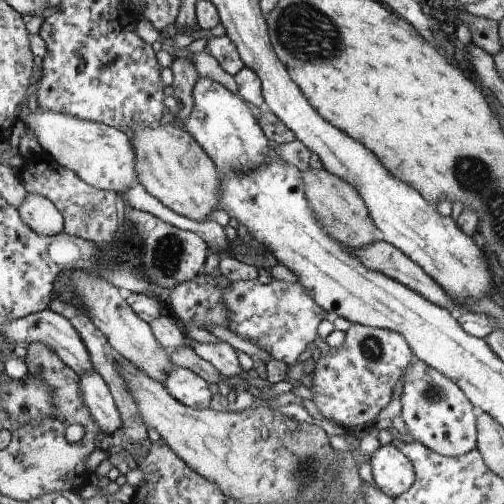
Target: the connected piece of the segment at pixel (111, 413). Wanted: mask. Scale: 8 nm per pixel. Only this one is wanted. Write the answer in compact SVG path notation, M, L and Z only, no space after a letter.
M94 370L80 374L79 387L84 393L83 402L100 428L108 435L118 436L123 427L122 413L111 394L110 385L103 376Z

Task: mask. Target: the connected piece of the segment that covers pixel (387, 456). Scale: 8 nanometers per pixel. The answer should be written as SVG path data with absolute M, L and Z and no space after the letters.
M392 443L380 446L370 458L376 486L394 499L412 486L415 472L412 462Z

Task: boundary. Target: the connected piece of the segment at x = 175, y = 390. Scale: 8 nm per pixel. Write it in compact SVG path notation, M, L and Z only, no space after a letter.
M176 367L168 374L163 385L180 403L191 408L209 408L212 392L209 383L202 376L188 368Z

